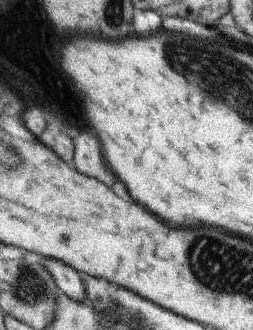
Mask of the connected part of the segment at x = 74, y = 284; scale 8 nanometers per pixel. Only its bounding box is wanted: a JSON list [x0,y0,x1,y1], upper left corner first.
[40,258,86,303]

